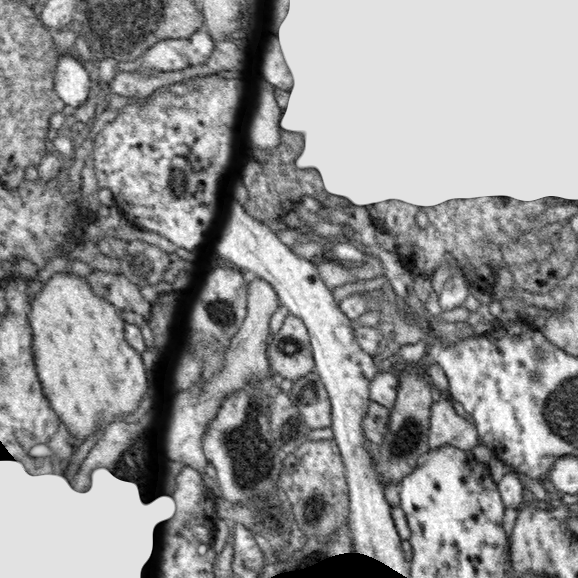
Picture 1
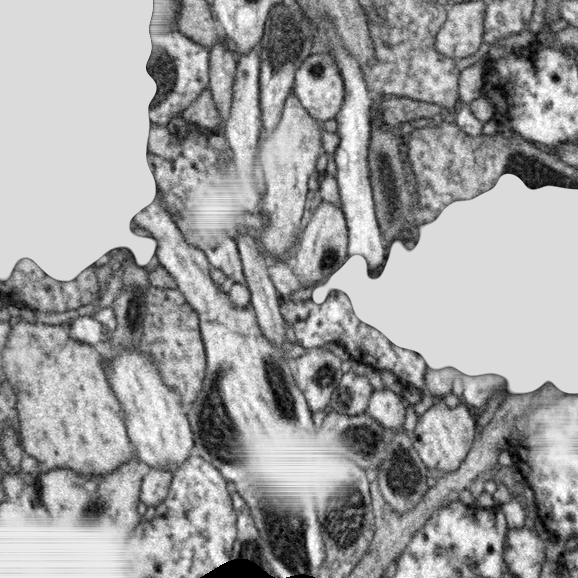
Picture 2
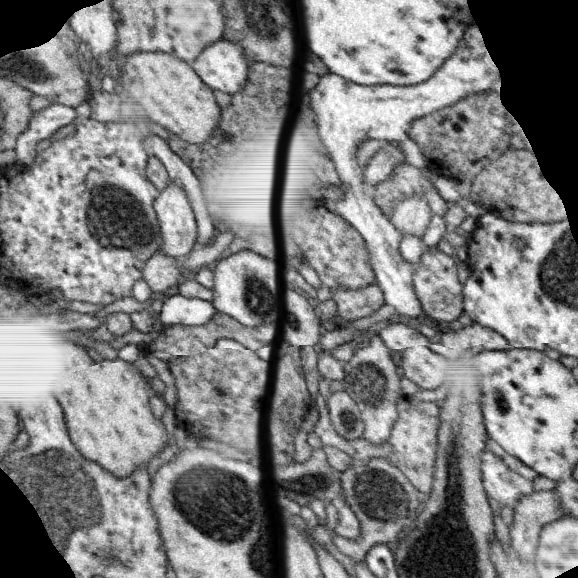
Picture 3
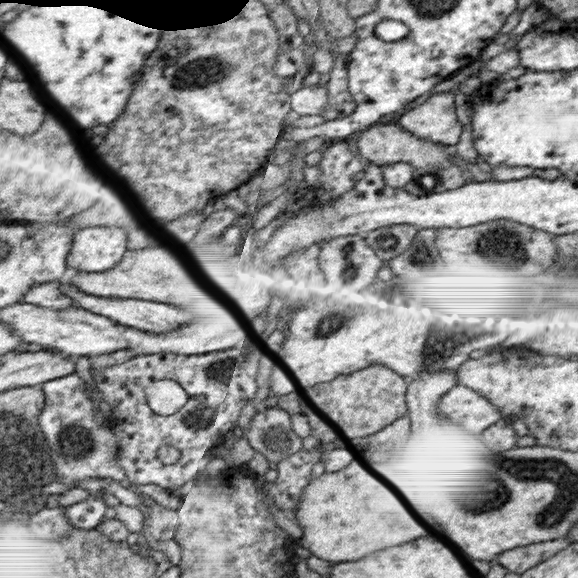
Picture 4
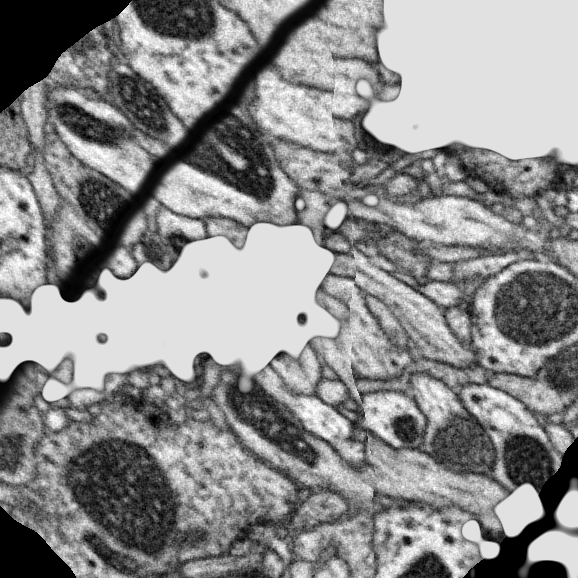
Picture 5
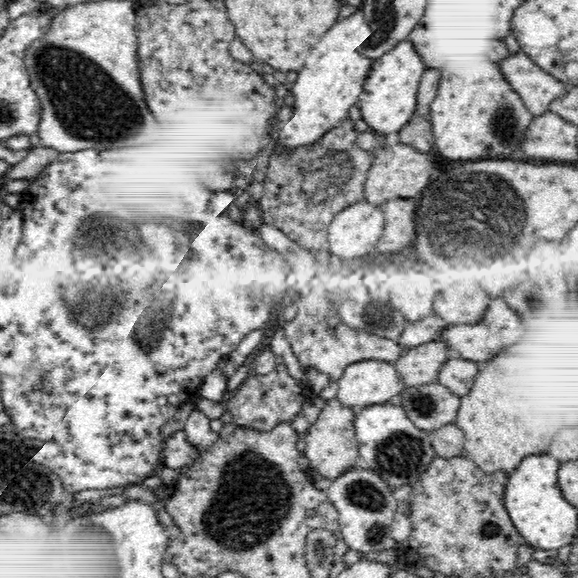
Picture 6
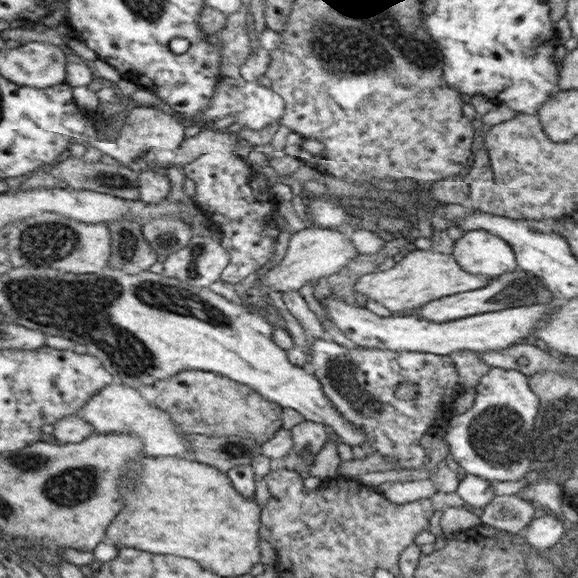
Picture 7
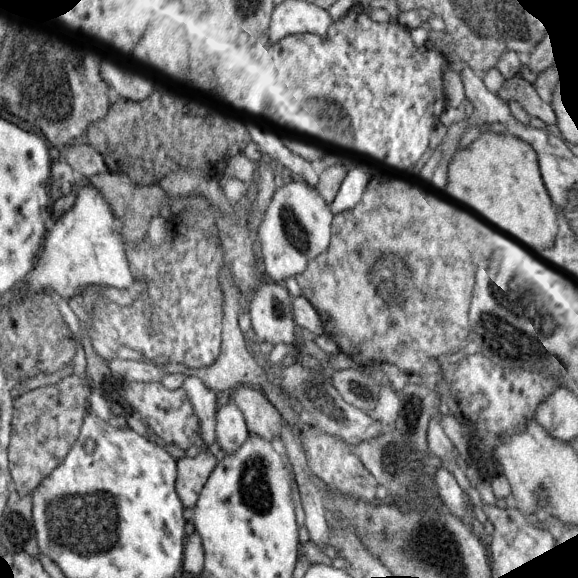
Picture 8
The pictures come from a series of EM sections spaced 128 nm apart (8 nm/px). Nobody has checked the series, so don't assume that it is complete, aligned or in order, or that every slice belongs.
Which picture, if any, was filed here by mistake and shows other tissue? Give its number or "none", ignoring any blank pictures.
6

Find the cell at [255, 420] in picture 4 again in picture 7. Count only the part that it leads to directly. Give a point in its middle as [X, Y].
[309, 437]

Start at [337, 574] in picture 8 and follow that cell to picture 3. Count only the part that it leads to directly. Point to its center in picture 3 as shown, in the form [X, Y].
[533, 511]

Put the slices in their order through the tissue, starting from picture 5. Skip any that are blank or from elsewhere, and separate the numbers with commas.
5, 2, 7, 4, 1, 3, 8

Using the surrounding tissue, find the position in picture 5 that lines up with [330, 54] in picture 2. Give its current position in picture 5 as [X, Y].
[418, 457]

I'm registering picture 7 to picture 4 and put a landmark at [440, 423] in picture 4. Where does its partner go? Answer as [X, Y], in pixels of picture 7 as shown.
[122, 420]

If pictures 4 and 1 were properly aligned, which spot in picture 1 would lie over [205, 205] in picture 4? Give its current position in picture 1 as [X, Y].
[371, 222]

